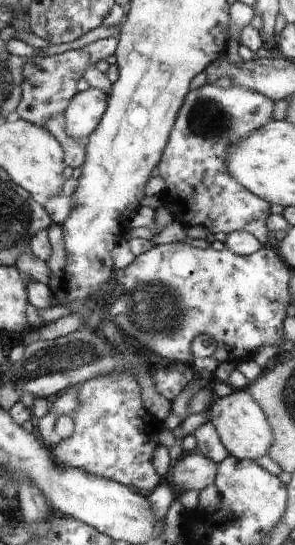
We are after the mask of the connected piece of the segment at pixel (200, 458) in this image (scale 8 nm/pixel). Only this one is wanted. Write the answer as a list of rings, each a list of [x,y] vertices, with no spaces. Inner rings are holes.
[[[198,450],[184,453],[177,461],[174,461],[167,475],[167,481],[174,489],[174,483],[183,489],[196,489],[200,491],[215,481],[218,469],[211,463],[211,459],[205,458]]]

